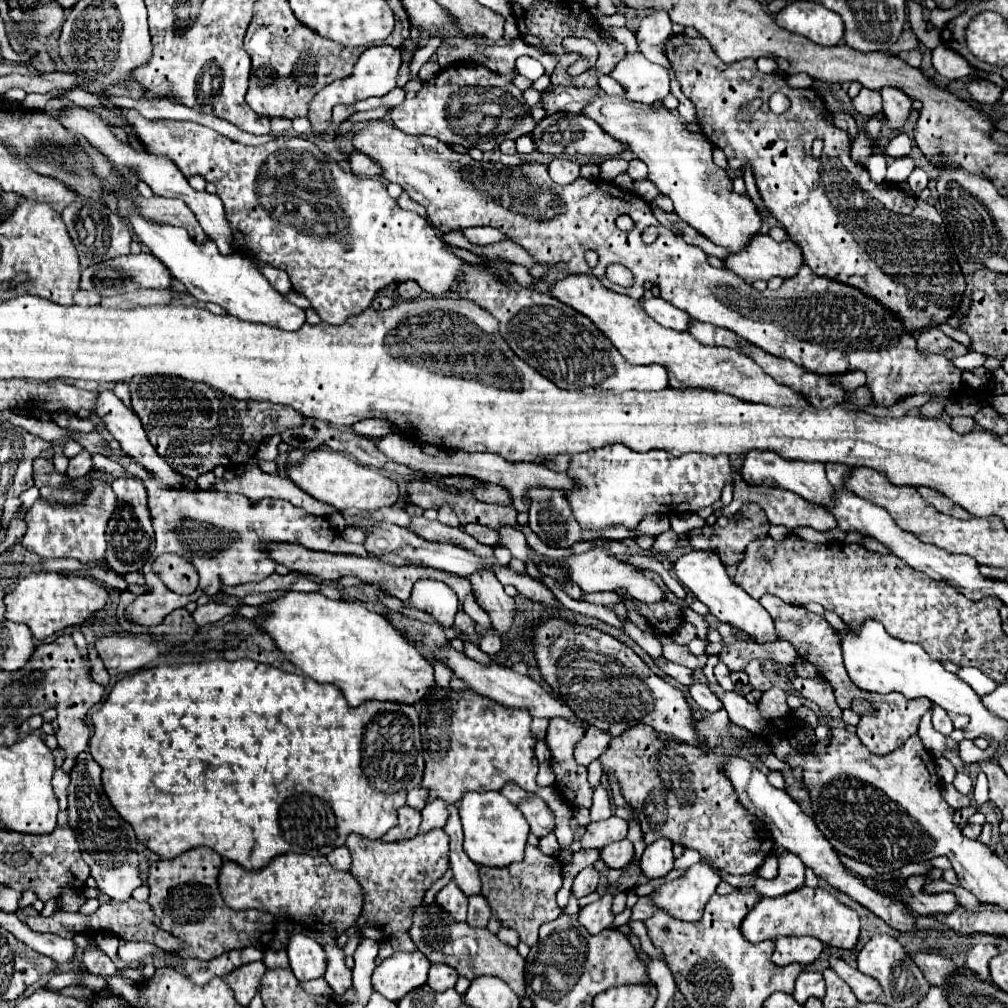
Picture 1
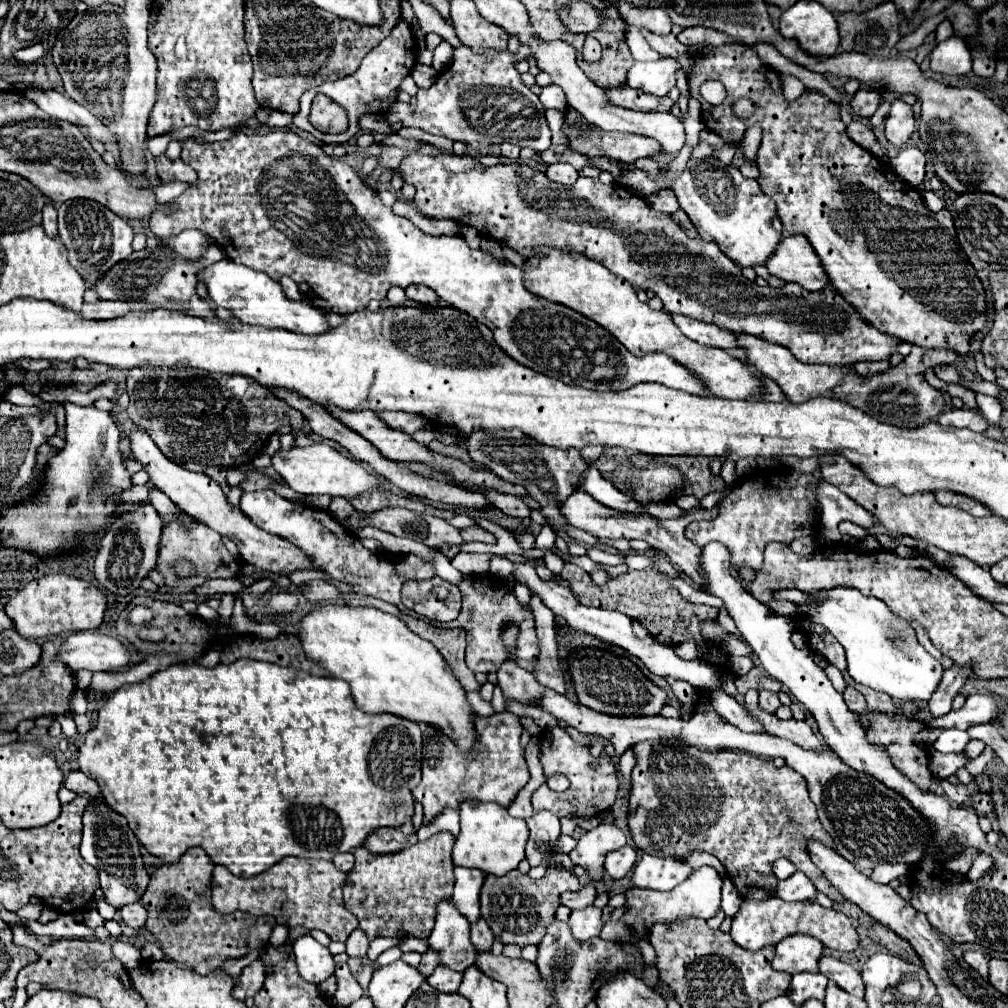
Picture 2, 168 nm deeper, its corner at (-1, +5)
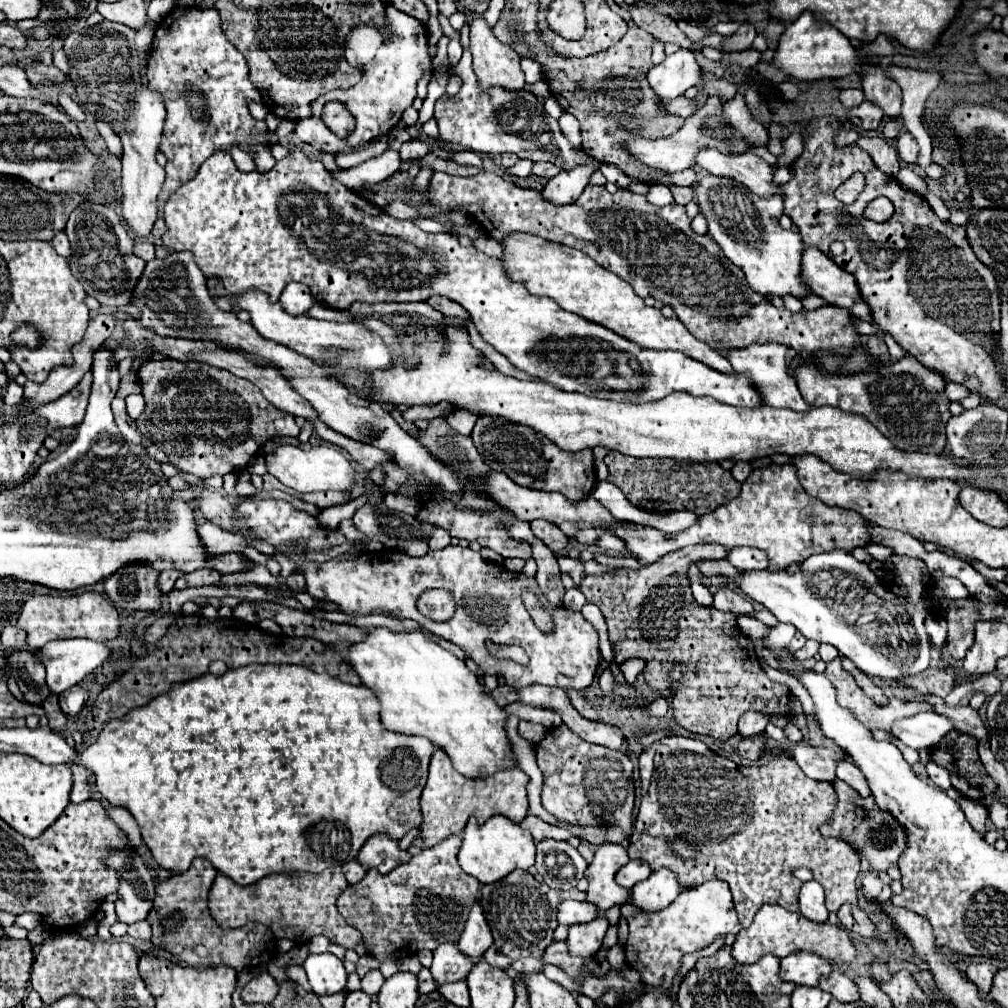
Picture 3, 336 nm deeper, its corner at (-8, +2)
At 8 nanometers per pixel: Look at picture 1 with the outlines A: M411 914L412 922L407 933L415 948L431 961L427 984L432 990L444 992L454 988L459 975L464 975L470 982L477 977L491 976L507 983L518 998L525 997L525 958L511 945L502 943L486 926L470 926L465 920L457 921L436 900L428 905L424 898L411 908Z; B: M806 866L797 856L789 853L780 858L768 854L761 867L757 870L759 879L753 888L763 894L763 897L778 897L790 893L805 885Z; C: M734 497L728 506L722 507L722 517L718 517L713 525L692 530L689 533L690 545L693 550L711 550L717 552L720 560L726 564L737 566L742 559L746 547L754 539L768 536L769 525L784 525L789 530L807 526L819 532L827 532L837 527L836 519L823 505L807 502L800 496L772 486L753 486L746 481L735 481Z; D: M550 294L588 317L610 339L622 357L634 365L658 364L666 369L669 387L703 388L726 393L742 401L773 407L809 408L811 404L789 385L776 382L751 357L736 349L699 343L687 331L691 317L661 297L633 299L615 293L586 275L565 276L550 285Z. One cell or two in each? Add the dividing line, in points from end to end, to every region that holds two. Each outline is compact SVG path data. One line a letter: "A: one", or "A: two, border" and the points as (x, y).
A: two, border (431, 963), (444, 962), (449, 964), (459, 974)
B: two, border (778, 858), (778, 867), (775, 875), (768, 879), (759, 878)
C: two, border (723, 516), (732, 517), (744, 505), (753, 502), (760, 507), (770, 523)
D: two, border (637, 299), (641, 308), (660, 324), (678, 330), (686, 330)

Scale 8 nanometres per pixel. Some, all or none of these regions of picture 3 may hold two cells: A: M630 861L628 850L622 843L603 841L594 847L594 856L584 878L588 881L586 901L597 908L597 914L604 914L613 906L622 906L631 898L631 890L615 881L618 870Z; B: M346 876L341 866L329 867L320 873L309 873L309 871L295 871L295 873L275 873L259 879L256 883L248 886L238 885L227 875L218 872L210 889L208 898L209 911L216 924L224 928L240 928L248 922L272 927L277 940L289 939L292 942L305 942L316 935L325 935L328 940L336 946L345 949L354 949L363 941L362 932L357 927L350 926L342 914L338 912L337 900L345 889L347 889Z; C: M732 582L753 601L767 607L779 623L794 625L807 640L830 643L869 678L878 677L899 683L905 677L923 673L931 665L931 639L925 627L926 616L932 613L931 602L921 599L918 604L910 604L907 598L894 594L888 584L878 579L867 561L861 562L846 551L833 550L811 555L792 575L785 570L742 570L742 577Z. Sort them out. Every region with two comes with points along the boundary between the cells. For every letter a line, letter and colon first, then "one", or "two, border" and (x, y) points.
A: one
B: one
C: one

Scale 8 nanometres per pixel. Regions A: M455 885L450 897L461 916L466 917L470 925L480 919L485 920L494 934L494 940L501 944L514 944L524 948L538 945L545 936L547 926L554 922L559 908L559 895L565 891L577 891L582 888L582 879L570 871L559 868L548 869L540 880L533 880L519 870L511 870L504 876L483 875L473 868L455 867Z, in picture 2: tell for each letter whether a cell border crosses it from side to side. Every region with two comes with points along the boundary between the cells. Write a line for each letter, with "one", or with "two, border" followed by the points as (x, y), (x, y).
A: two, border (486, 875), (479, 892), (479, 913), (482, 918)

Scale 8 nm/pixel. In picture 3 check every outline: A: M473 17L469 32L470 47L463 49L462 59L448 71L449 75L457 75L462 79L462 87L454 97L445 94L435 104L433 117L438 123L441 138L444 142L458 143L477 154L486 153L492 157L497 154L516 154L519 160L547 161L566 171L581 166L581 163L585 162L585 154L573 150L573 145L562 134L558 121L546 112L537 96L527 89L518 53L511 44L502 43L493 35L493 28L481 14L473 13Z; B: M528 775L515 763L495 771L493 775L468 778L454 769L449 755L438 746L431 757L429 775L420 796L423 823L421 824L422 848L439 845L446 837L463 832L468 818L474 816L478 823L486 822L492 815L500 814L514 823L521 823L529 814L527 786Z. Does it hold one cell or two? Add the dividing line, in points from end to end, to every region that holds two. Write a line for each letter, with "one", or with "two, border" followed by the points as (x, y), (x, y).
A: two, border (470, 48), (473, 73), (483, 89), (492, 85), (513, 90), (526, 88)
B: one

